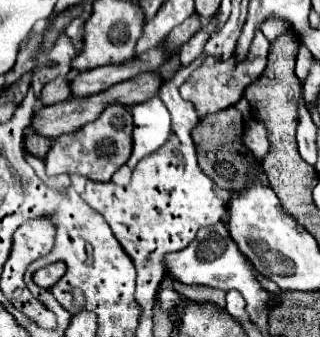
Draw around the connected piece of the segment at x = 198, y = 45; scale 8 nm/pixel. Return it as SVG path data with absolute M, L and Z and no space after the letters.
M210 21L206 27L202 27L202 29L200 29L188 43L184 43L184 45L180 47L180 51L178 51L180 67L186 67L192 59L196 59L196 57L200 55L202 47L204 47L206 39L212 35L212 31L214 31L214 21Z

